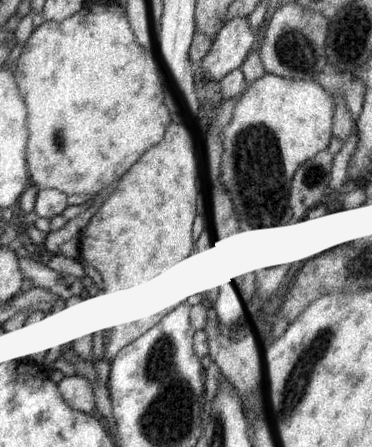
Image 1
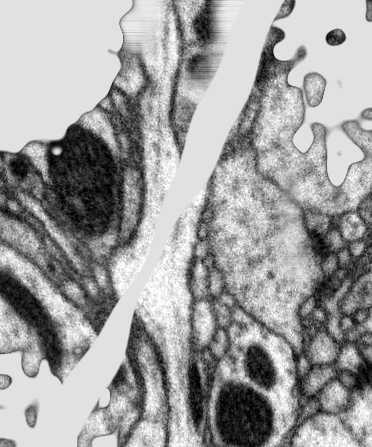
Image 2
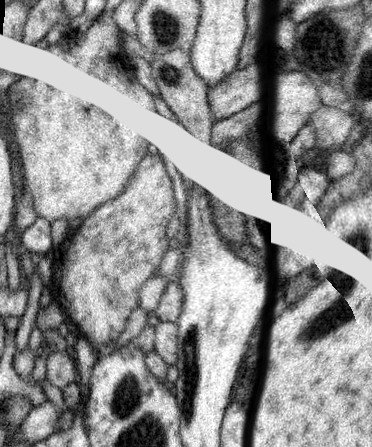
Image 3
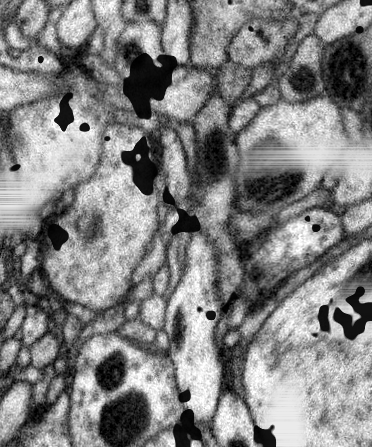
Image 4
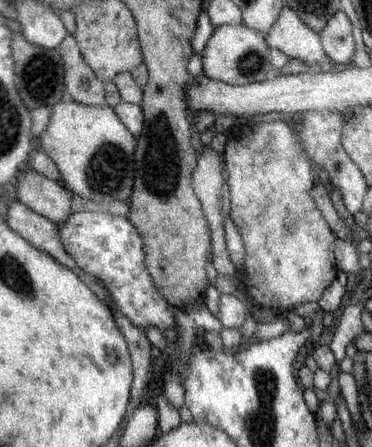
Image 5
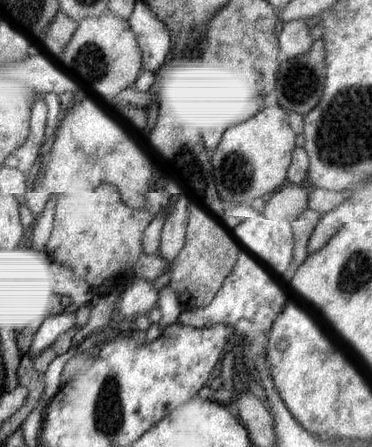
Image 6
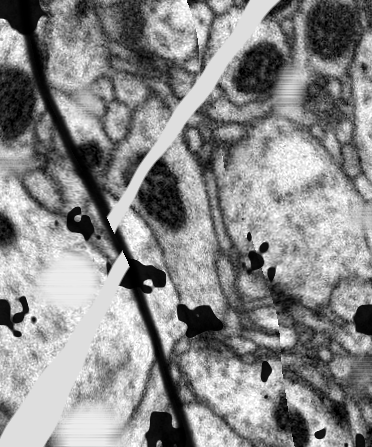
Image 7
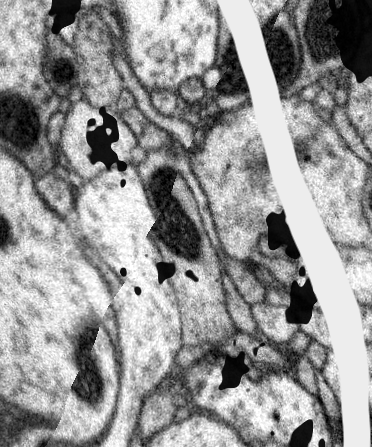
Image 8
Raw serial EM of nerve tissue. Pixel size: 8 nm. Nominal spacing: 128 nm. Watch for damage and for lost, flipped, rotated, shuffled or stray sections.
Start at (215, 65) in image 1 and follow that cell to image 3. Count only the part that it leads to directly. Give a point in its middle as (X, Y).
(251, 83)

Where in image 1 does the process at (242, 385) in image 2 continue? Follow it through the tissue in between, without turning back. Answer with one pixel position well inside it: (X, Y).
(158, 384)

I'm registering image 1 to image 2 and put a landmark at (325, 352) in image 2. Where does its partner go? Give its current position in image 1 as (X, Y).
(70, 356)

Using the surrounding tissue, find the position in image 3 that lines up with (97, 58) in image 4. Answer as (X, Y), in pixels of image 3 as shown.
(120, 65)

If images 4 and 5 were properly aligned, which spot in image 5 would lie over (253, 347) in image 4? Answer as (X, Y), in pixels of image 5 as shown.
(120, 348)

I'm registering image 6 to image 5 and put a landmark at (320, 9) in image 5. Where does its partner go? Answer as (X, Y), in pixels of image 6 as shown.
(21, 12)

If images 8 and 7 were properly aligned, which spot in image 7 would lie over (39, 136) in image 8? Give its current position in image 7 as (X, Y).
(35, 125)

